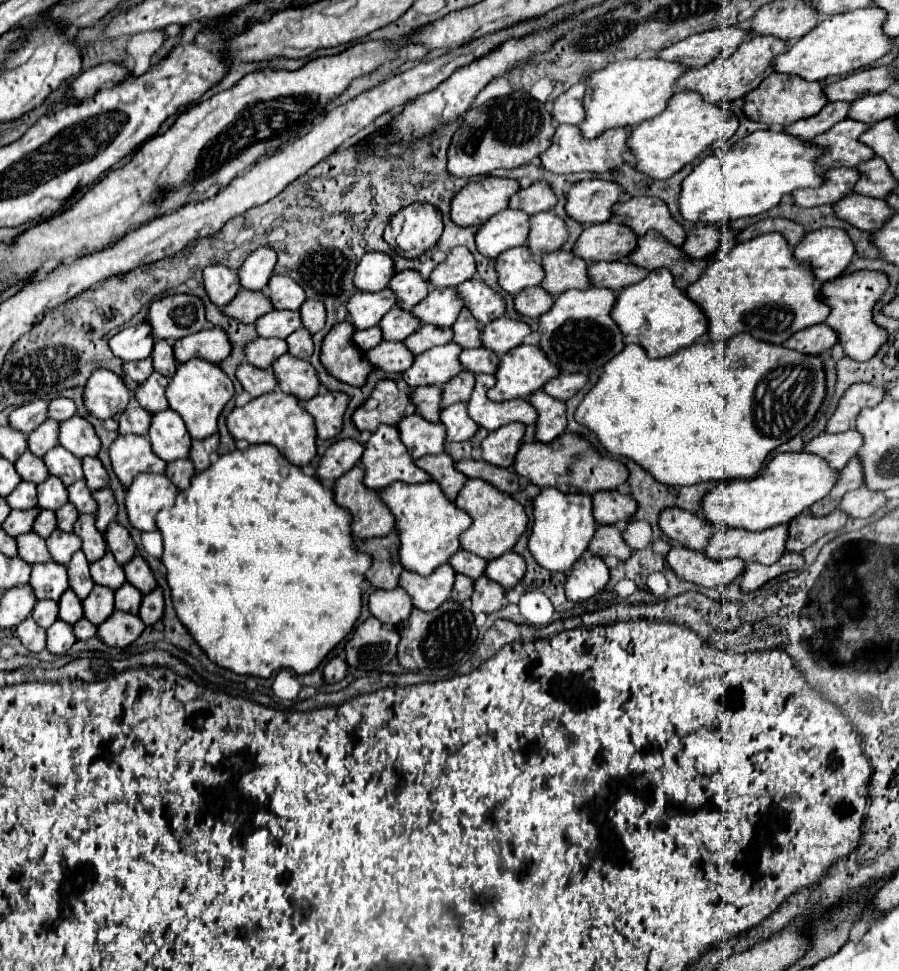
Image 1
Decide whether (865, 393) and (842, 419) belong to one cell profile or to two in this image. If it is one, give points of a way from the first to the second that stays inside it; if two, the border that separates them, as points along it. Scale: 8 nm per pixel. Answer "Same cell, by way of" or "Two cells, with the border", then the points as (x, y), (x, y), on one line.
Same cell, by way of (845, 405)

